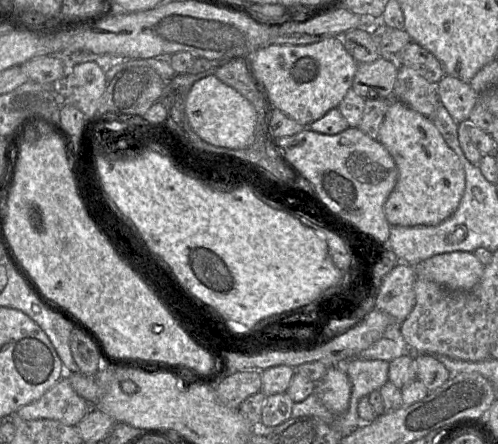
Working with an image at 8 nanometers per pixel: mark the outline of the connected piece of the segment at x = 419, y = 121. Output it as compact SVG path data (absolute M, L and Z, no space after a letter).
M391 97L377 140L391 154L398 170L396 185L383 208L391 226L437 225L456 211L465 191L465 171L458 155L447 145L430 118Z

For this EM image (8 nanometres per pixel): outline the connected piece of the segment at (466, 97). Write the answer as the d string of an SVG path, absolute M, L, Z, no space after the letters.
M445 75L436 85L439 102L453 119L457 123L468 122L480 94L469 83L449 75Z

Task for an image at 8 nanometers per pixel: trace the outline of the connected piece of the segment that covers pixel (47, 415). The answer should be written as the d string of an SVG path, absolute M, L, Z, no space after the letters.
M62 377L38 400L17 410L24 420L51 419L68 426L77 426L92 406L72 388L67 377Z

